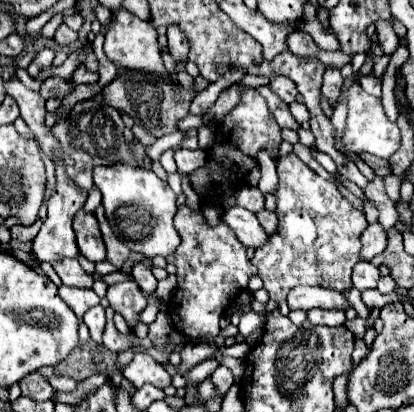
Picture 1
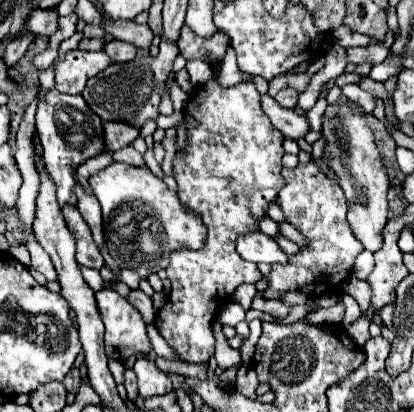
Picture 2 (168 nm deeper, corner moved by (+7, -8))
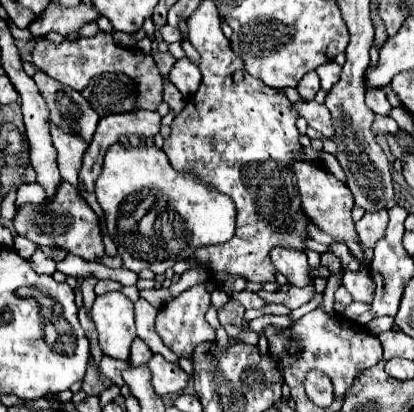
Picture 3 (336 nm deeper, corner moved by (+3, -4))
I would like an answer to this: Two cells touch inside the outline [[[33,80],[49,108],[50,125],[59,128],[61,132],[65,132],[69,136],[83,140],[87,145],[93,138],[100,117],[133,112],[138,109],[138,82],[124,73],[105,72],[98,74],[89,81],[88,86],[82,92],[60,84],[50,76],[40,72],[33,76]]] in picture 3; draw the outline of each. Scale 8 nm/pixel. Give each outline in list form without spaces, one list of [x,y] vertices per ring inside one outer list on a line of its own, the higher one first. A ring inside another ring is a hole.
[[[37,72],[33,80],[49,108],[50,125],[90,144],[100,119],[92,104],[78,90],[60,84],[44,73]]]
[[[105,72],[94,76],[81,95],[100,117],[137,111],[139,85],[124,73]]]

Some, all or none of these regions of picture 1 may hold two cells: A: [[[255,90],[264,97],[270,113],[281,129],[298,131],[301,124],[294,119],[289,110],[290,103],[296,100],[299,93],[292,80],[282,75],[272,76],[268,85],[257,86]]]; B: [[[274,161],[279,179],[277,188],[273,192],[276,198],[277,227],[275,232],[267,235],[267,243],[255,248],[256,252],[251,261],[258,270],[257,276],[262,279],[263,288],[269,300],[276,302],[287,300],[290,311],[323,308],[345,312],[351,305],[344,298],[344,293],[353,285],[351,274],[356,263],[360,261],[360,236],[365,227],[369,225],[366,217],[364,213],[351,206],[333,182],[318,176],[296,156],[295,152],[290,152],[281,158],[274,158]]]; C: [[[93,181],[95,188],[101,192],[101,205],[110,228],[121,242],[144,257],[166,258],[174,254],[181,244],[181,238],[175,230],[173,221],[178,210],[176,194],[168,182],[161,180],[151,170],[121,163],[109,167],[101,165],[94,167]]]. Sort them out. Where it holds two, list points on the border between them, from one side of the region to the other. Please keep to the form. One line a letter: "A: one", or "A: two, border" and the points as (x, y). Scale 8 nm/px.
A: two, border (268, 85), (267, 87), (288, 105)
B: two, border (343, 293), (329, 287), (300, 284), (294, 286), (286, 294), (287, 299)
C: one

